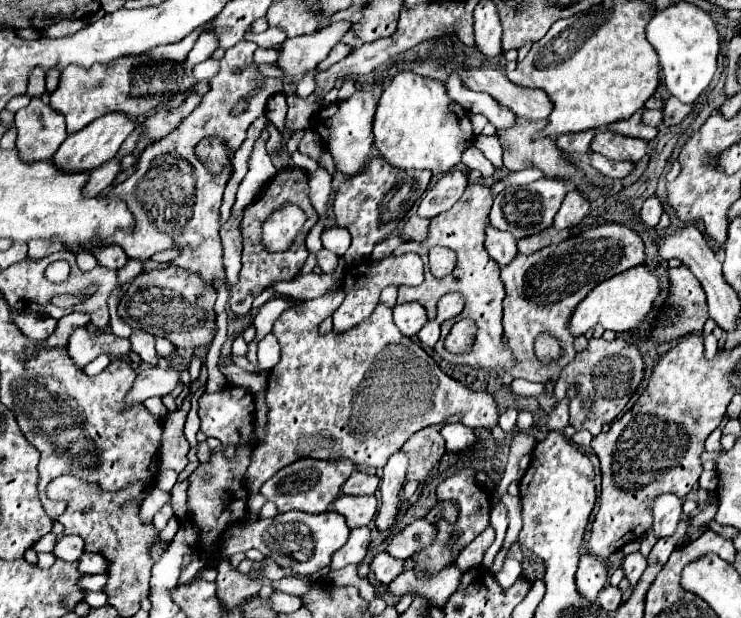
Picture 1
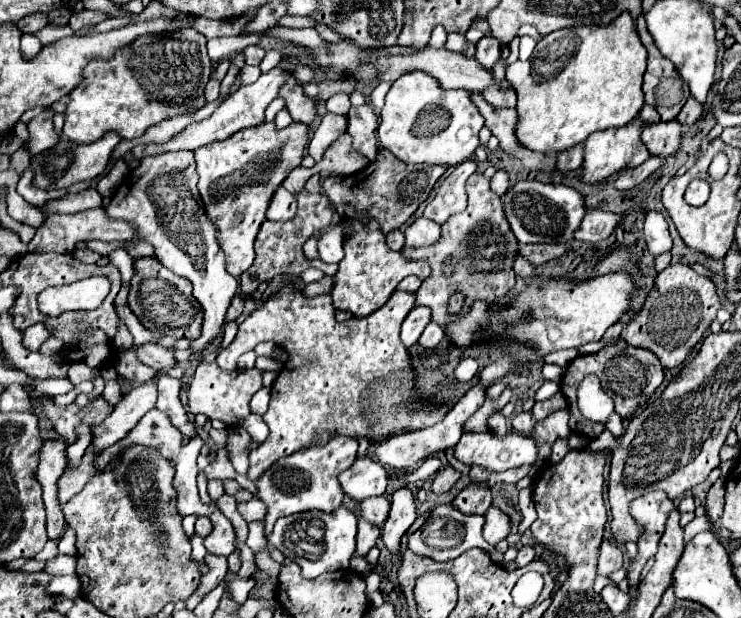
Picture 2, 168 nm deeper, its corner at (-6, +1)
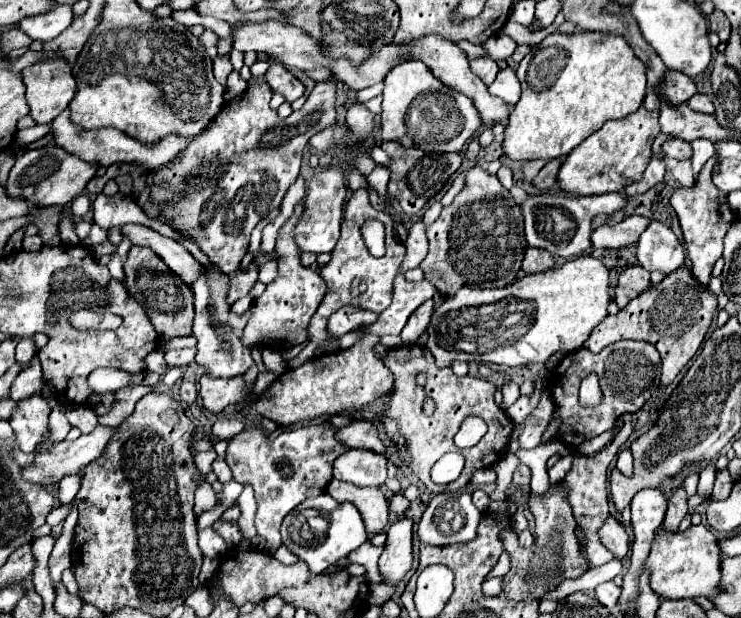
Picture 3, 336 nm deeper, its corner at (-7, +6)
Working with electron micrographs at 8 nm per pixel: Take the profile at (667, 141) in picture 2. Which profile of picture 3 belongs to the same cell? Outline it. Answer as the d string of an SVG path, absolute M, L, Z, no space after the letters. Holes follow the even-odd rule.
M673 137L671 141L663 143L663 153L667 157L673 157L673 159L689 159L691 157L691 147L689 147L687 141Z

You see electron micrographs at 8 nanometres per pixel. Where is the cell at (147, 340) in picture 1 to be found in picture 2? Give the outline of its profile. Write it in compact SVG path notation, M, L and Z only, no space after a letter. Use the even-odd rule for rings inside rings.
M160 372L158 376L158 402L156 402L156 408L158 410L166 410L166 414L170 416L172 424L182 432L182 434L196 434L196 428L192 422L188 422L188 416L186 416L186 410L178 398L178 392L180 392L180 380L168 376L168 372Z

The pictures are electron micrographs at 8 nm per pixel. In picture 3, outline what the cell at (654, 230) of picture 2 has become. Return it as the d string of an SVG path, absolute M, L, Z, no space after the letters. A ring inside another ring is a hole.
M653 221L637 243L637 261L647 271L671 275L685 265L685 249L669 227Z

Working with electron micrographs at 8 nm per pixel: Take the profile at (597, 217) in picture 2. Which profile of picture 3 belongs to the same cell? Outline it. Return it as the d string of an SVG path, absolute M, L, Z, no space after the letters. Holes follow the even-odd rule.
M627 217L617 225L603 225L593 231L593 247L595 249L623 249L631 243L637 243L641 233L649 227L651 219L647 217Z

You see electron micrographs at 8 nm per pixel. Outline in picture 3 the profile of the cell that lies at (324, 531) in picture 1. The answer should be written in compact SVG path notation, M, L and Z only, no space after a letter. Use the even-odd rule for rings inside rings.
M327 493L305 499L303 503L299 503L299 507L295 507L295 511L291 511L291 515L285 515L281 535L283 545L299 559L303 559L309 565L309 571L315 575L319 575L329 565L335 565L339 559L347 557L369 539L357 507L353 507L351 503L337 503Z

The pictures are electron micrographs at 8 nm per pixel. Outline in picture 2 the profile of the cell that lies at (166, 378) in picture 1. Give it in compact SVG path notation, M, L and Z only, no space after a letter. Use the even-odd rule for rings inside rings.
M154 380L138 384L128 394L124 394L122 400L114 406L114 412L98 428L94 428L94 448L104 450L120 442L136 426L136 422L150 408L154 408L156 398L158 388Z

